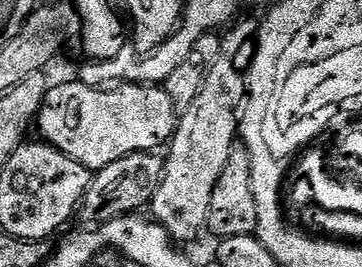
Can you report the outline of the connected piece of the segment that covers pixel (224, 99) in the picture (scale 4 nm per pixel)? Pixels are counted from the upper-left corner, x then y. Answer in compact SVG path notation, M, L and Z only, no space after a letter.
M246 18L230 35L225 35L222 55L216 64L212 64L196 100L181 111L178 124L174 127L174 137L168 143L170 155L167 153L164 158L162 183L154 193L152 211L155 214L153 217L165 226L171 239L179 243L190 242L201 230L207 229L216 180L220 180L220 172L224 172L224 164L228 164L228 156L235 149L240 134L238 105L248 94L247 83L246 86L242 83L242 74L230 54L236 53L249 38L251 41L259 29L259 19Z

